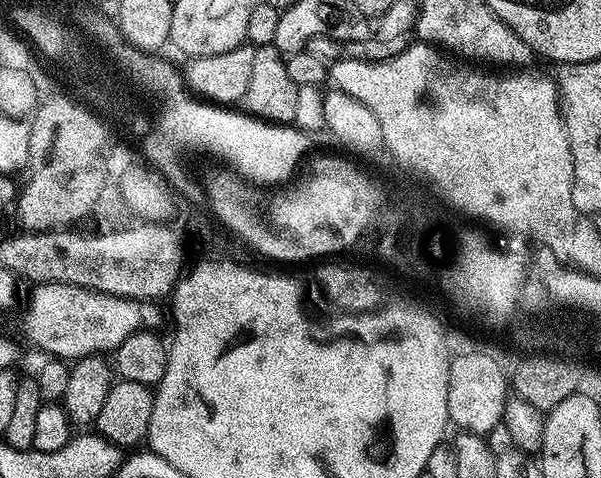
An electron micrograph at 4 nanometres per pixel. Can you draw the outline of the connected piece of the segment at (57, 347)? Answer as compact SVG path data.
M65 283L36 284L32 289L35 290L23 313L23 333L52 358L78 359L106 354L140 329L154 330L159 321L156 306L150 301L109 297L104 293L94 293L92 289Z

